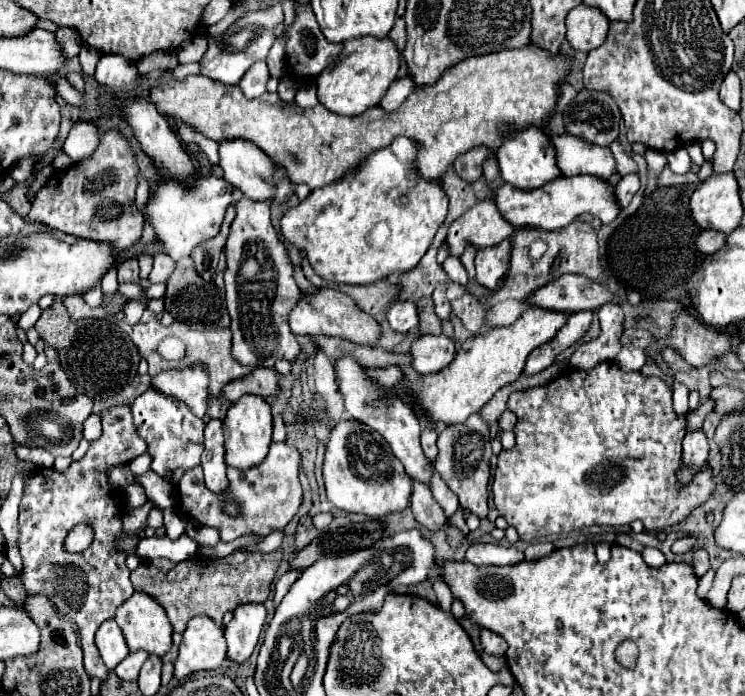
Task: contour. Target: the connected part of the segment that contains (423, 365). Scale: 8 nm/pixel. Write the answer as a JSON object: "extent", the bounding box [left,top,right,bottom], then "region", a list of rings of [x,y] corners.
{"extent":[408,334,456,374],"region":[[[424,334],[412,342],[408,354],[412,358],[412,368],[416,372],[432,374],[436,370],[442,370],[446,364],[450,364],[456,350],[454,342],[448,336]]]}

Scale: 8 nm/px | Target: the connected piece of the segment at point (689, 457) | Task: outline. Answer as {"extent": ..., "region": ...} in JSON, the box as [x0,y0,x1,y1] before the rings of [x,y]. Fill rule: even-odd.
{"extent":[678,430,708,482],"region":[[[702,430],[688,432],[684,438],[684,450],[682,450],[682,470],[678,470],[678,482],[690,482],[694,474],[706,466],[708,458],[708,440],[702,434]]]}

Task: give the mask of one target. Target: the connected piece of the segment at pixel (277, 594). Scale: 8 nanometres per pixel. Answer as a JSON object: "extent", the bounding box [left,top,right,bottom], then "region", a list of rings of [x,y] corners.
{"extent":[274,570,300,606],"region":[[[288,570],[280,580],[278,580],[278,584],[276,584],[276,590],[274,590],[274,606],[278,606],[280,604],[280,600],[284,598],[284,594],[290,590],[290,586],[292,586],[292,582],[296,580],[300,576],[300,572],[294,572],[294,570]]]}

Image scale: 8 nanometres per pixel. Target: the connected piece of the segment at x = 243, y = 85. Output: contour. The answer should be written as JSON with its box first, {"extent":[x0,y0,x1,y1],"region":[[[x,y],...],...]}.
{"extent":[238,62,270,98],"region":[[[254,62],[254,66],[250,66],[250,70],[246,70],[246,74],[242,76],[242,82],[238,86],[246,98],[258,98],[266,92],[268,78],[270,78],[270,74],[266,68],[266,62]]]}

